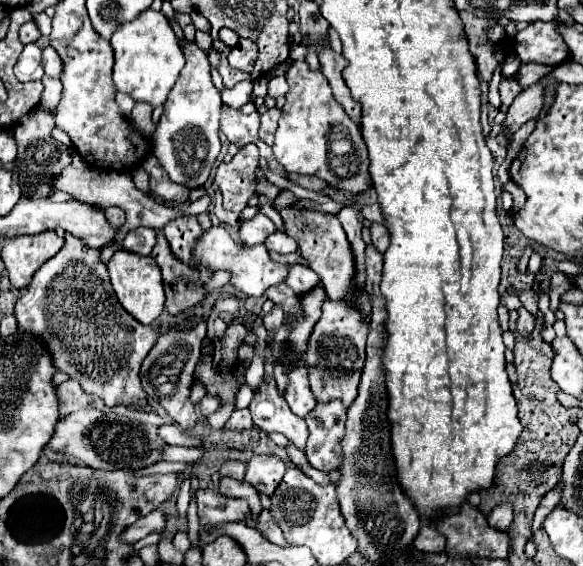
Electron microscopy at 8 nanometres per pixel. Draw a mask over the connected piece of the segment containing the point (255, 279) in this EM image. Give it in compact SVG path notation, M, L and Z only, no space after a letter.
M212 226L208 232L202 234L202 238L194 250L194 260L196 260L196 268L202 272L206 268L230 270L232 272L232 280L230 280L232 286L238 288L240 292L244 292L246 296L256 296L256 298L262 296L270 286L282 284L288 276L288 264L274 262L264 244L258 244L258 246L236 244L222 226Z

